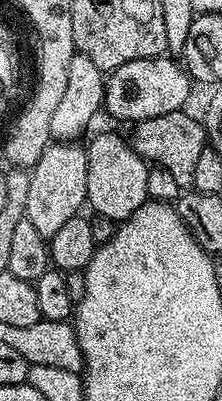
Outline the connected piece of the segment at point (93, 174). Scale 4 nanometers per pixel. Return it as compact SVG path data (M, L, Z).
M100 133L86 145L86 195L87 204L92 205L92 213L97 217L105 217L114 222L122 222L144 202L149 200L146 191L146 175L149 162L139 157L127 140L124 141L116 133Z

